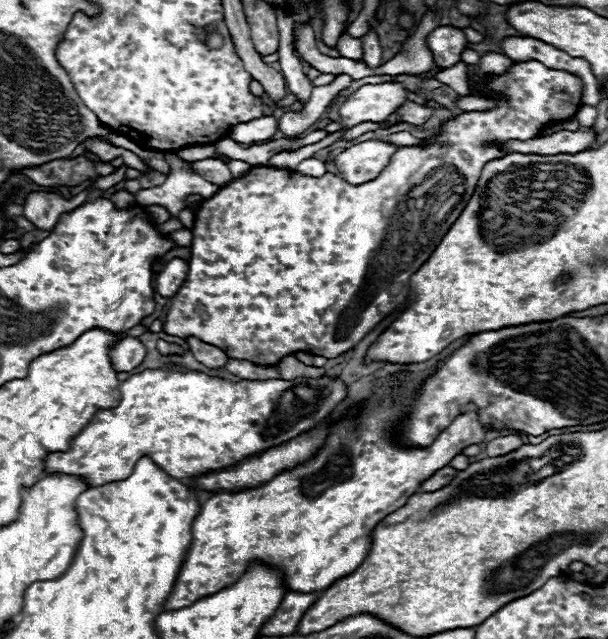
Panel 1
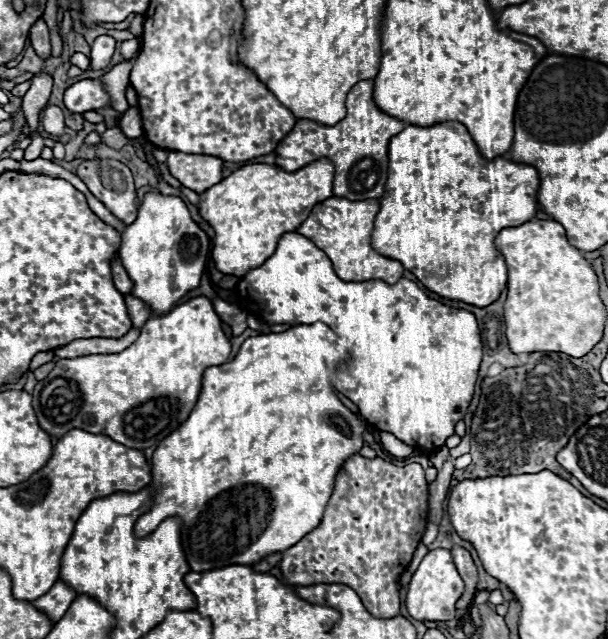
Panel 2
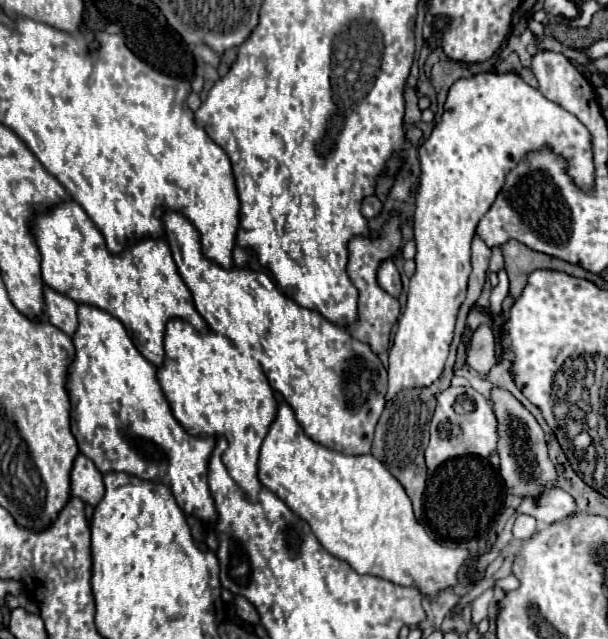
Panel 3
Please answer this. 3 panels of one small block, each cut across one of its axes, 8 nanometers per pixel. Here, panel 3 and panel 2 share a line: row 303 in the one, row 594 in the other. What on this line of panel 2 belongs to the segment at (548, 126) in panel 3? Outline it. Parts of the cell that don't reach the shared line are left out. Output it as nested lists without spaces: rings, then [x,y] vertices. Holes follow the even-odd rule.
[[[436,548],[424,556],[418,570],[414,572],[408,584],[406,608],[414,620],[430,620],[430,622],[452,620],[456,616],[456,602],[460,600],[462,594],[464,594],[464,582],[454,566],[450,550]]]

